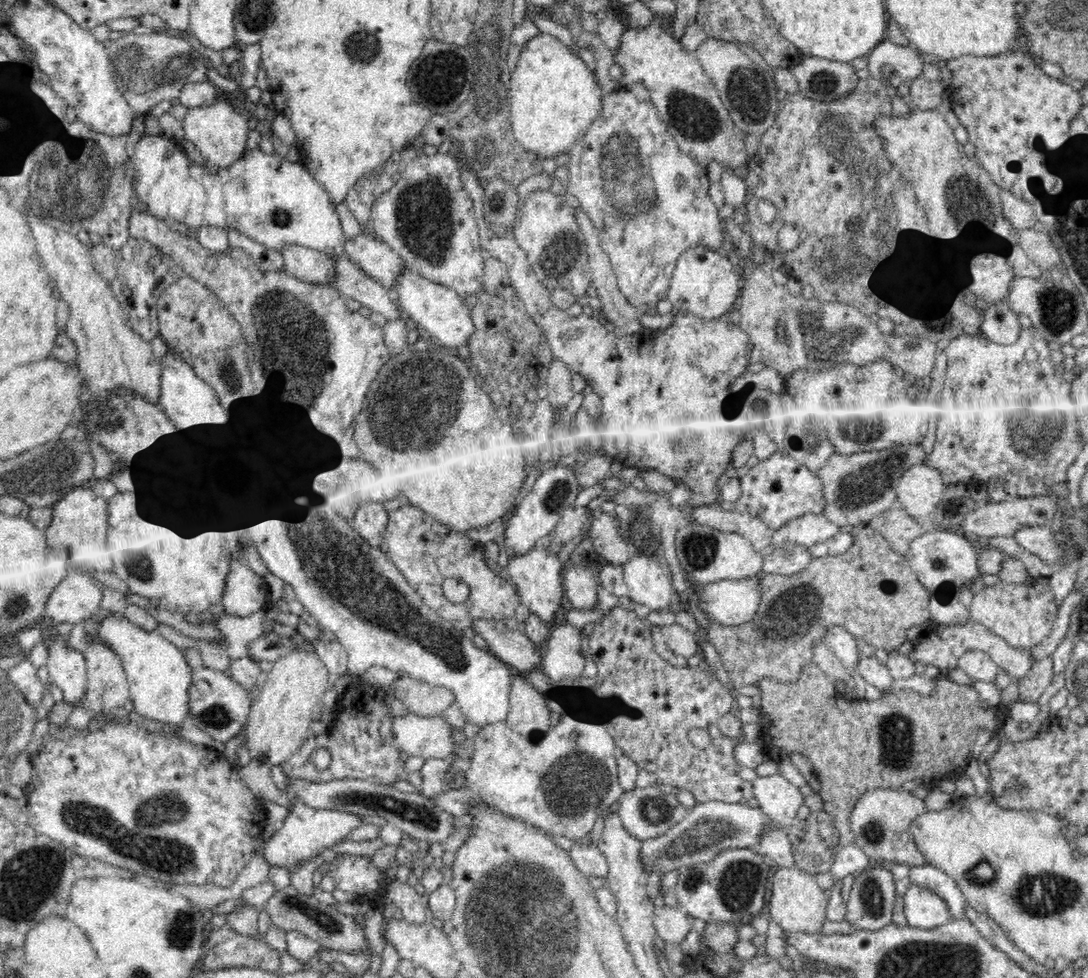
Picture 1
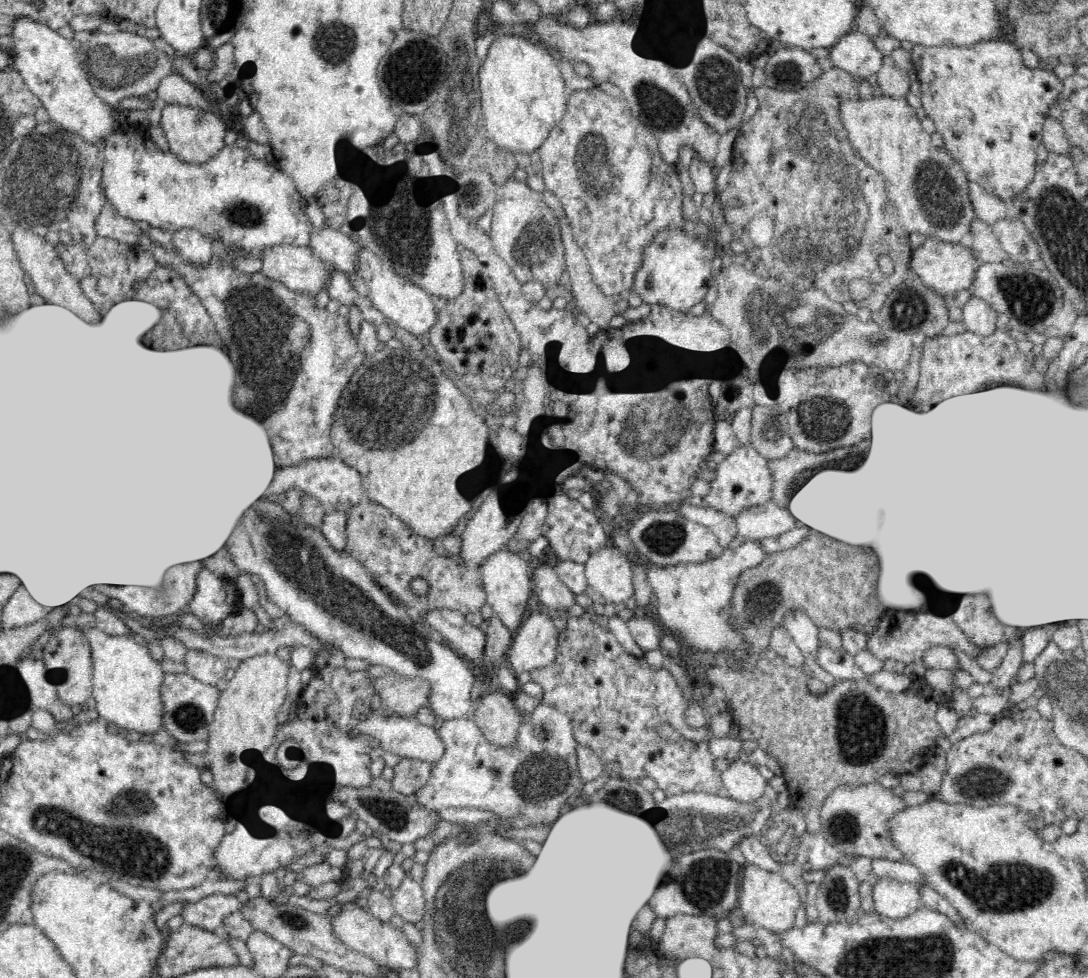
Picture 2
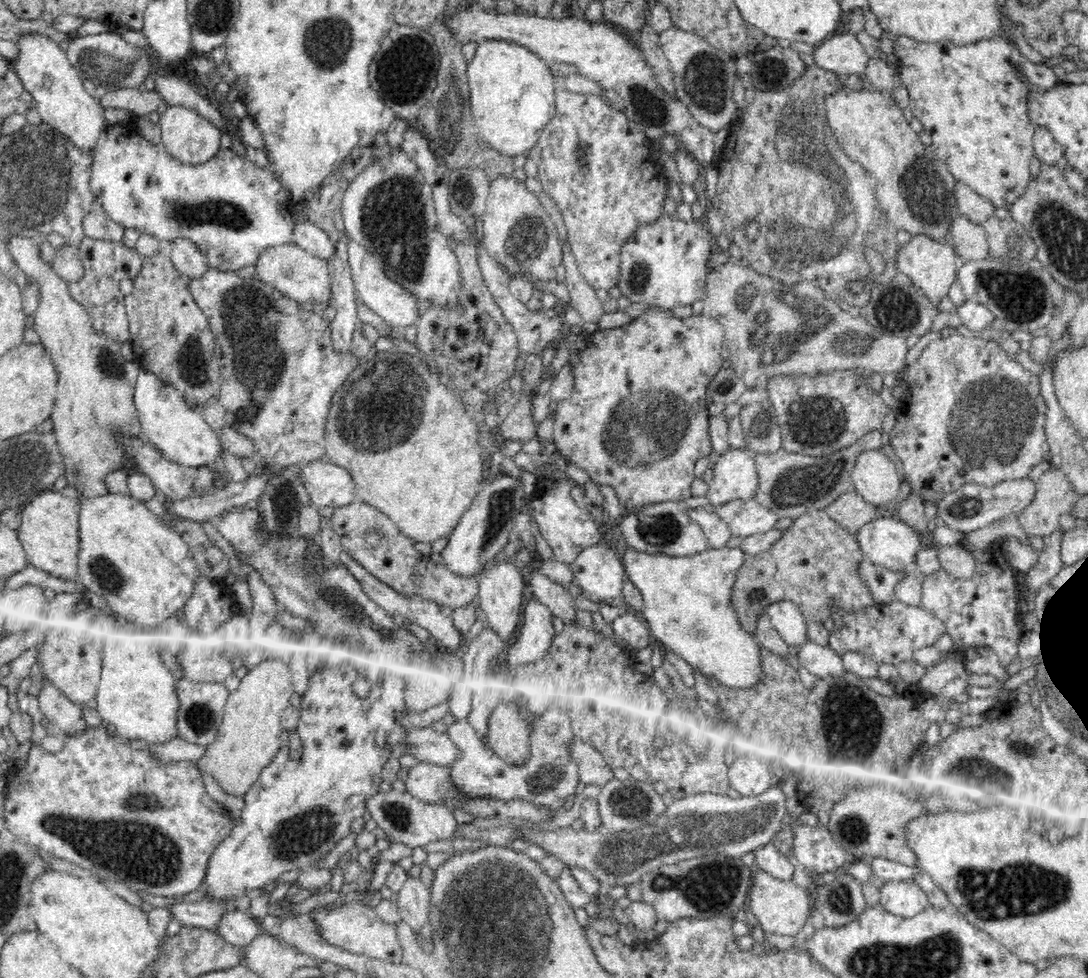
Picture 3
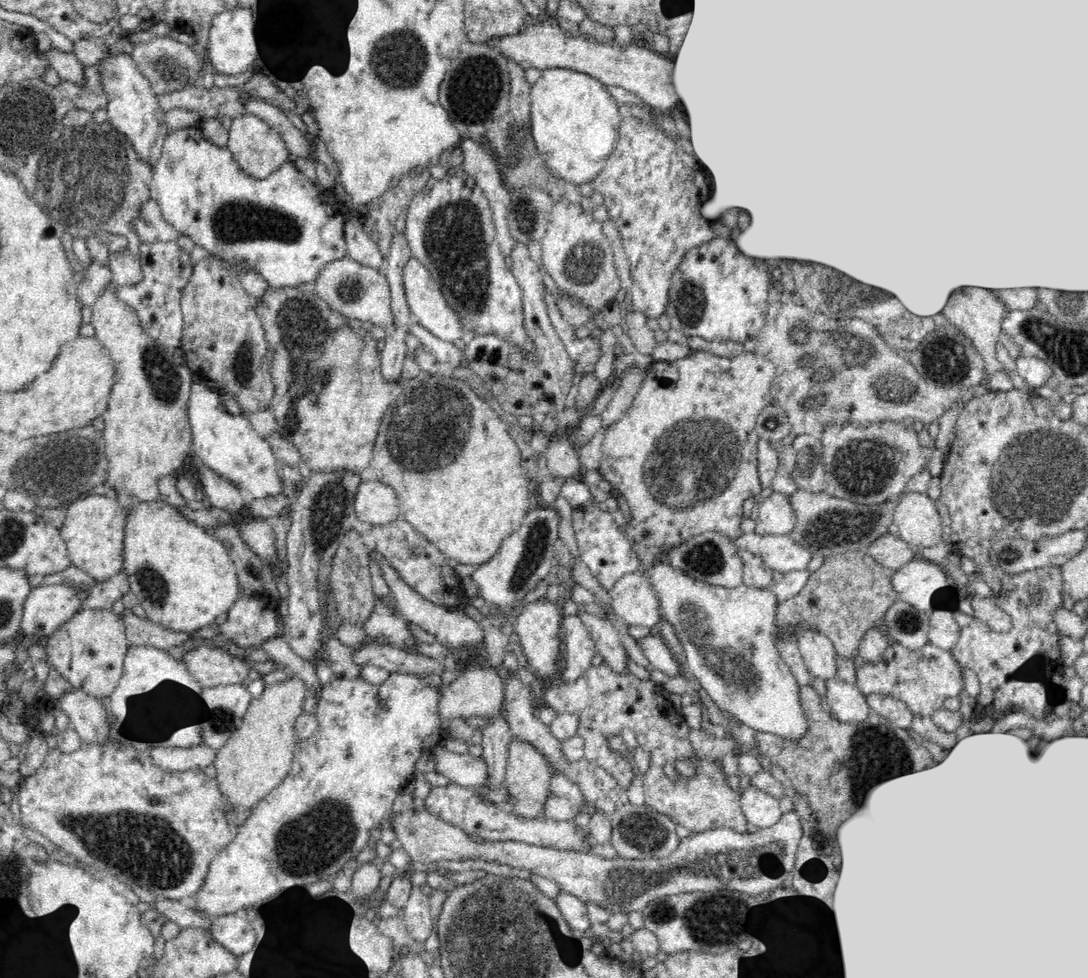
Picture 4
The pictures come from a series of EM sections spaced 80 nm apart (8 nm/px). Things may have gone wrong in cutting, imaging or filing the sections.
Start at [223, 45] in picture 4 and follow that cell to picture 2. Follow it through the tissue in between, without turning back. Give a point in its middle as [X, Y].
[178, 18]

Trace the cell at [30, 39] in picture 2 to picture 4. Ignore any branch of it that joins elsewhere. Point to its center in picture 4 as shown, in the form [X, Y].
[134, 108]

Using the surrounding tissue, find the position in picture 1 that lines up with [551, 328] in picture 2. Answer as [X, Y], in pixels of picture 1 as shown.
[576, 335]

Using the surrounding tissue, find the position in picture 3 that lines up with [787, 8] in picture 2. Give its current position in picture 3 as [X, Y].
[780, 7]

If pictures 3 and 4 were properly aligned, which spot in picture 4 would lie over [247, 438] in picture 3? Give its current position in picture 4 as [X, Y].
[295, 447]

